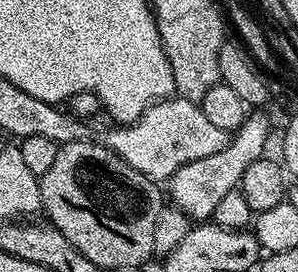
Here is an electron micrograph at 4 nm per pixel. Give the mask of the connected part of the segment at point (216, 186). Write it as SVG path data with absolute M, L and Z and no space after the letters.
M253 113L244 125L230 138L229 143L219 153L211 153L211 157L199 157L199 161L191 161L183 165L173 174L167 183L167 195L174 204L180 207L190 220L209 221L215 213L215 205L232 191L238 190L244 171L251 166L251 161L262 158L266 154L265 138L269 135L269 119L265 113Z

